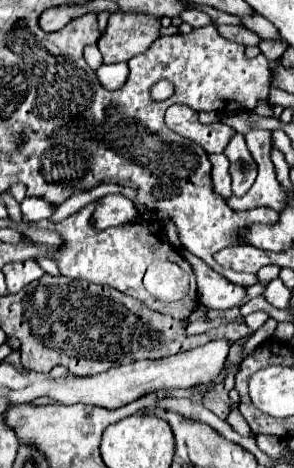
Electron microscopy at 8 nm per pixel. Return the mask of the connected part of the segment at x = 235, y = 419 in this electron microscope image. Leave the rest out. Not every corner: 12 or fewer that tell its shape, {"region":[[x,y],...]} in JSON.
{"region":[[230,395],[228,423],[244,437],[254,437],[244,417],[238,413],[238,395]]}

